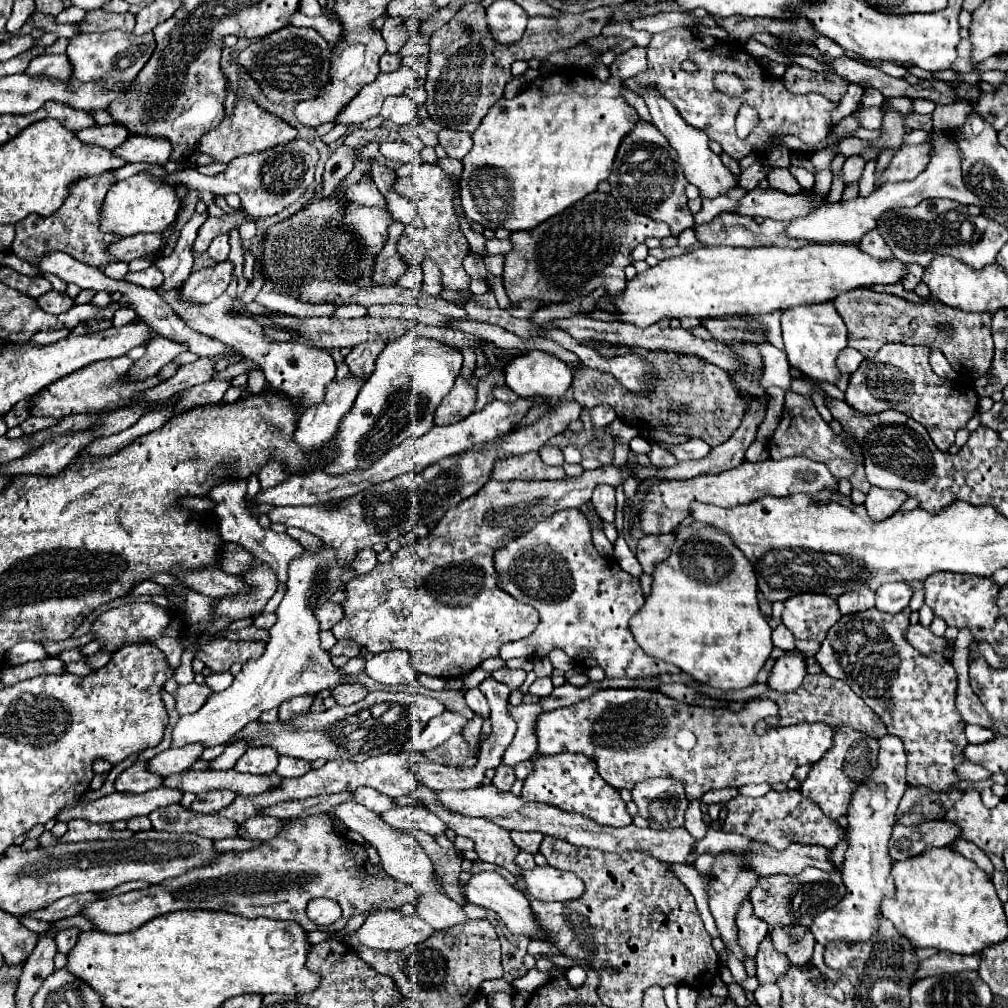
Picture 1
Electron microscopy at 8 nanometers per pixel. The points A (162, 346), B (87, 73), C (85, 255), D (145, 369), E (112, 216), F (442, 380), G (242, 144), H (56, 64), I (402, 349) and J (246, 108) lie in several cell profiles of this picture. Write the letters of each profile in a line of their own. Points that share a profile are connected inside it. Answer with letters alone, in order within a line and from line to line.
A D
B
C
E
F I
G J
H

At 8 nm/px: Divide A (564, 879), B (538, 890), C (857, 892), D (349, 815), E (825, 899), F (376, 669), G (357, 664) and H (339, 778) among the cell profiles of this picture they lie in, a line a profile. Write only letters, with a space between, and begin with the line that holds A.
A B
C
D
E
F
G
H

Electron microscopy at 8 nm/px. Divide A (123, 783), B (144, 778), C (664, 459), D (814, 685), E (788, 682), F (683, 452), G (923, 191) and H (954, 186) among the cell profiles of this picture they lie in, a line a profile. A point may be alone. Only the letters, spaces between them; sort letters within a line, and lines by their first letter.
A B
C
D
E
F
G H

